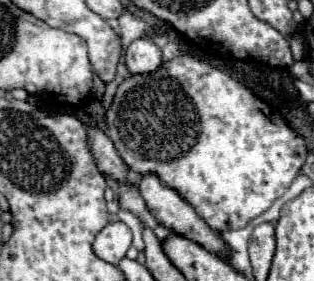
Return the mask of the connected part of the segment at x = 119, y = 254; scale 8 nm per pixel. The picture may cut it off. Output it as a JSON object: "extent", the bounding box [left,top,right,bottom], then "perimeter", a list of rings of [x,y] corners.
{"extent":[93,223,131,265],"perimeter":[[[109,223],[99,231],[93,241],[93,251],[99,259],[115,265],[119,263],[131,245],[131,231],[125,223]]]}

